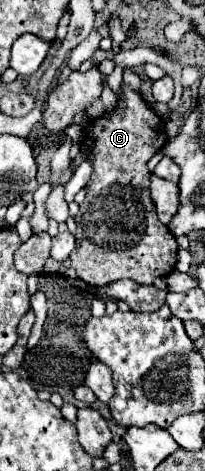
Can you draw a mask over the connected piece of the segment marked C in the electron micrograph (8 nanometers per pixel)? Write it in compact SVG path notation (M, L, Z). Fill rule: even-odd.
M125 82L121 84L121 88L123 88L123 96L121 96L123 104L117 104L113 110L101 114L99 118L91 118L89 132L83 132L83 142L81 142L87 154L87 160L93 164L93 172L91 172L89 182L85 184L87 196L75 216L77 250L69 256L69 264L75 268L77 276L91 286L107 286L123 278L131 278L139 284L153 284L155 278L167 276L175 270L177 250L179 250L169 228L159 222L155 204L149 196L151 172L147 168L147 162L167 142L165 124L155 114L155 110L139 96L139 92L135 92ZM85 134L97 134L97 136L85 142Z

